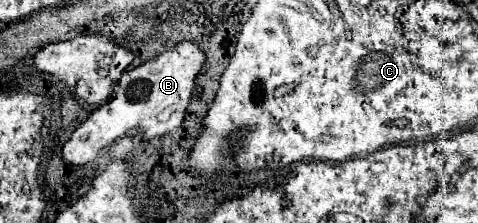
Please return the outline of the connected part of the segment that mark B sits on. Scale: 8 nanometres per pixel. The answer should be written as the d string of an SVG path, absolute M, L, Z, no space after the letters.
M182 41L170 51L124 71L120 81L114 87L112 99L100 105L64 143L60 157L70 167L84 167L100 157L100 151L110 147L116 139L122 139L132 129L142 133L142 141L150 141L152 137L162 137L172 133L182 125L184 111L190 103L190 95L194 93L194 77L200 73L204 63L204 55L198 45L190 41Z

